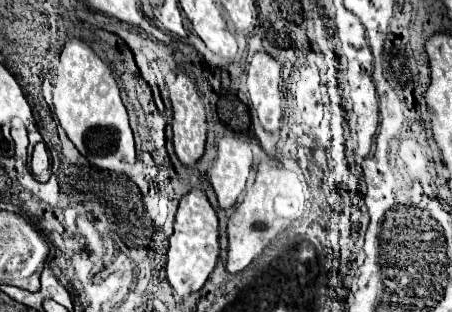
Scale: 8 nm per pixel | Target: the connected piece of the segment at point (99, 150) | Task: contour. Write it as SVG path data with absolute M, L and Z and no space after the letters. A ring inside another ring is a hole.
M71 38L61 50L59 64L55 68L53 104L59 124L67 132L69 140L91 164L123 174L129 174L135 168L135 142L119 86L109 66L79 38Z

